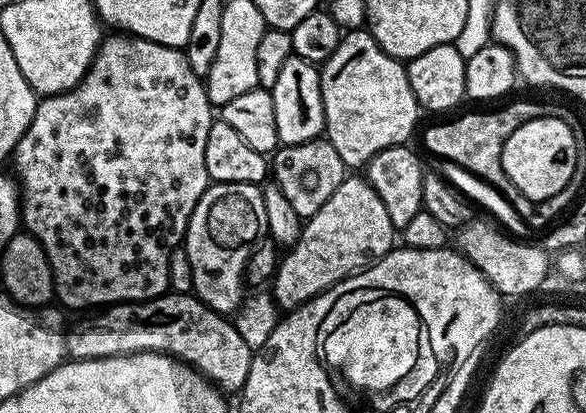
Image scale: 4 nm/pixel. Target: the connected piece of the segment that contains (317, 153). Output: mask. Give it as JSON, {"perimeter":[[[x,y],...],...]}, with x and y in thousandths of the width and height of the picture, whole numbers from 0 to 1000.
{"perimeter":[[[553,332],[493,356],[480,354],[462,378],[461,414],[468,426],[468,438],[481,458],[481,467],[488,467],[495,499],[502,504],[502,516],[509,516],[514,525],[543,516],[543,506],[549,506],[549,496],[556,496],[556,487],[563,487],[563,467],[570,467],[570,458],[577,458],[577,448],[590,431],[590,407],[584,380],[577,380],[577,361],[570,361],[570,351],[563,351],[558,334]]]}

